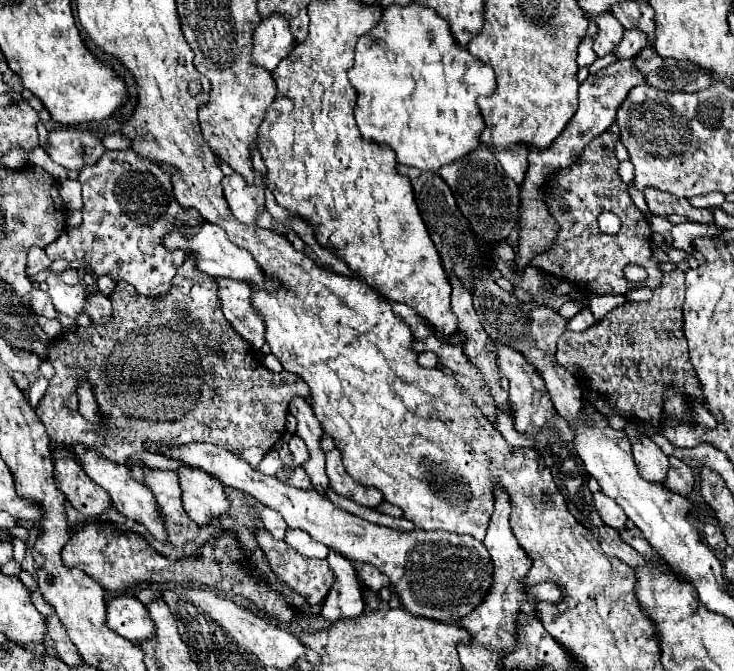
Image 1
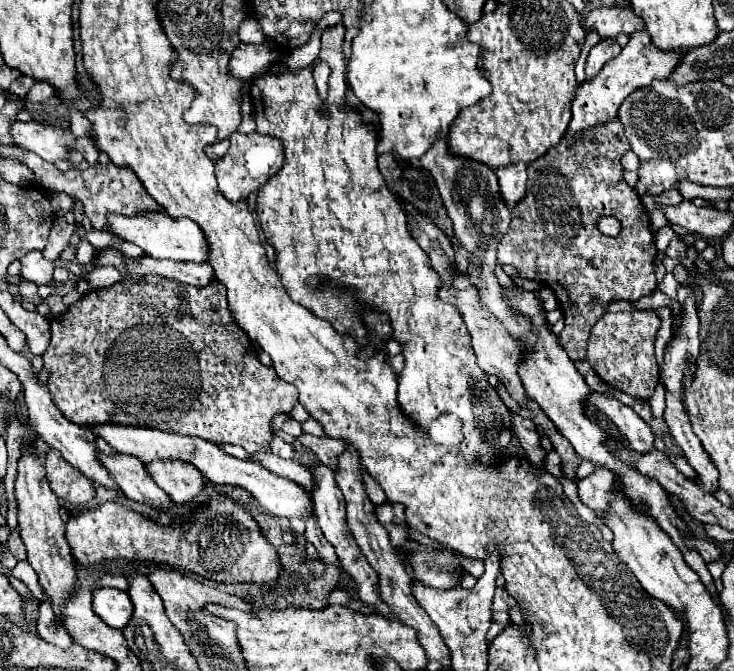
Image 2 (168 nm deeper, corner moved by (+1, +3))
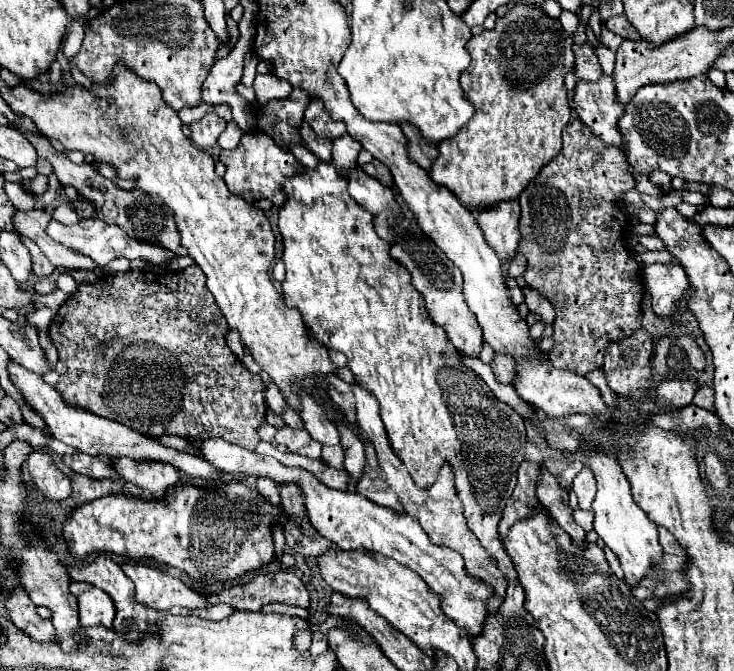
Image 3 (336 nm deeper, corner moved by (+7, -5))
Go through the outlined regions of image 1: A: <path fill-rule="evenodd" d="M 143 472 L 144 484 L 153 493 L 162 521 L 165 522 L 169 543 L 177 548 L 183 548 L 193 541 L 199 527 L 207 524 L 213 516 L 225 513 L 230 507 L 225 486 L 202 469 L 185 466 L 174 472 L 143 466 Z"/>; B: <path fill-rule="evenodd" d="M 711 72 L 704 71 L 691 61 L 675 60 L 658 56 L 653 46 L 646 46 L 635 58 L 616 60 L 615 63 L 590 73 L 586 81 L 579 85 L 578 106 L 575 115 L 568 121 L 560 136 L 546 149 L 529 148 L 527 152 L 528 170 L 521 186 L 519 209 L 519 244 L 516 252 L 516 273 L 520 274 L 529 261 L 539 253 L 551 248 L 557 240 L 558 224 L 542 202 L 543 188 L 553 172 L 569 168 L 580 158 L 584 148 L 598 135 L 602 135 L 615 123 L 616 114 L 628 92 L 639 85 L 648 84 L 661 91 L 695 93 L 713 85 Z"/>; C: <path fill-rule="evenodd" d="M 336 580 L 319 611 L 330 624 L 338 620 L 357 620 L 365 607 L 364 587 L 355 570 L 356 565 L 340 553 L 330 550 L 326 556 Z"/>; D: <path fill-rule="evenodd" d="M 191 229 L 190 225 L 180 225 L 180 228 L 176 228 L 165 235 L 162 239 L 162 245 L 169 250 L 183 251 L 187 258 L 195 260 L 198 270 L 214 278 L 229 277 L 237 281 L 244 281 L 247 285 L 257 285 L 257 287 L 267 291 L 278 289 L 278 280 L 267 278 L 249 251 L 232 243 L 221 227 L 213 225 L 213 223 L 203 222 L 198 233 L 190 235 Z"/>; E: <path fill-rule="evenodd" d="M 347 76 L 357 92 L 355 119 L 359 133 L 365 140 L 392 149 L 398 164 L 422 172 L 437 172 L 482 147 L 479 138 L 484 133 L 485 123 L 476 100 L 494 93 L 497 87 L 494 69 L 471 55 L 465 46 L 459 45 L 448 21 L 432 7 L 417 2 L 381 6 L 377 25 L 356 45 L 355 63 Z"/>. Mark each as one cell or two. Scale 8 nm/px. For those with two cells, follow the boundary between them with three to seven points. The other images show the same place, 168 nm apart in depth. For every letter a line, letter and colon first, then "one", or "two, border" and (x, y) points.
A: two, border (175, 471), (181, 505), (186, 514), (199, 526)
B: two, border (635, 58), (635, 66), (645, 76), (647, 83)
C: one
D: one
E: one

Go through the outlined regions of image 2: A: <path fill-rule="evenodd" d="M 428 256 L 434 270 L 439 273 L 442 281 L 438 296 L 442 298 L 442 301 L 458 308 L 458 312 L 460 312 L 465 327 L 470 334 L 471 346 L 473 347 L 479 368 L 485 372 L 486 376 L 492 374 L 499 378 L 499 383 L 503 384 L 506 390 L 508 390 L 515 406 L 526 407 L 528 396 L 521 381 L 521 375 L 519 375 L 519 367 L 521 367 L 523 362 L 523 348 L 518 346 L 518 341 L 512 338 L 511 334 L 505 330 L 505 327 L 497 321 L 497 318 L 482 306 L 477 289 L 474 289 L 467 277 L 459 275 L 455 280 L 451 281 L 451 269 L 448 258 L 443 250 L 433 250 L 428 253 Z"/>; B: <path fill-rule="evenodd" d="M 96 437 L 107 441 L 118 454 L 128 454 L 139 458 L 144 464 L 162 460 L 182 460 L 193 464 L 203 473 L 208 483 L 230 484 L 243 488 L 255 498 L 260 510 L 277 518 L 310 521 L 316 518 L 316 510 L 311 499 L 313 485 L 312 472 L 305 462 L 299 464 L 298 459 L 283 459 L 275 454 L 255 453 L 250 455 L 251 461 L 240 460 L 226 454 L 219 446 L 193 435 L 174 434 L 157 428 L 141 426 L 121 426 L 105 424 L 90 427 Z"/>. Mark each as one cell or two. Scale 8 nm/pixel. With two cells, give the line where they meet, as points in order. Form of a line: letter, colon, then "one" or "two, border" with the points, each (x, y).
A: one
B: two, border (251, 460), (278, 475), (296, 482), (310, 494)

